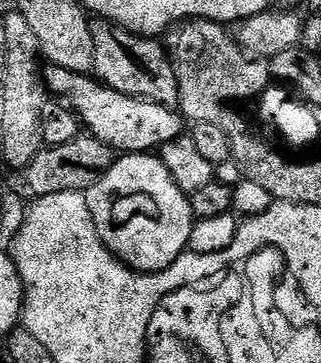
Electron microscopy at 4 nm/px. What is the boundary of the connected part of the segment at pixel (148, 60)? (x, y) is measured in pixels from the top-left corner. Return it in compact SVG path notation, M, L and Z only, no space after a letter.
M95 18L90 28L92 45L96 49L93 74L99 83L116 89L116 93L151 99L153 103L163 103L165 107L174 107L179 102L178 78L173 62L157 38L137 35L106 19Z

